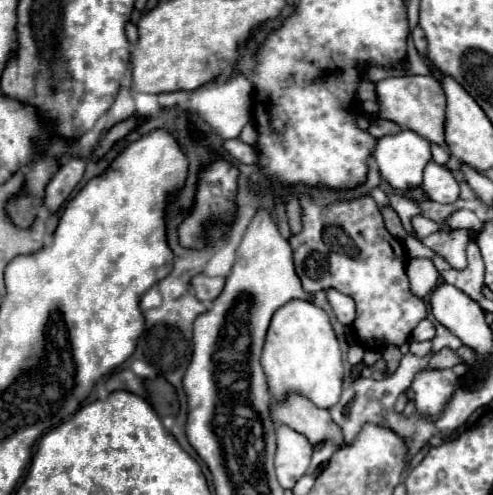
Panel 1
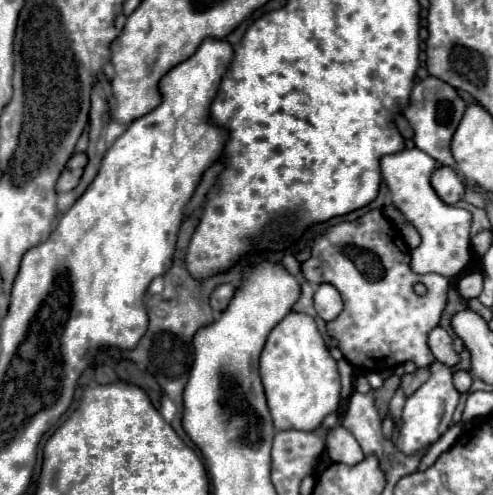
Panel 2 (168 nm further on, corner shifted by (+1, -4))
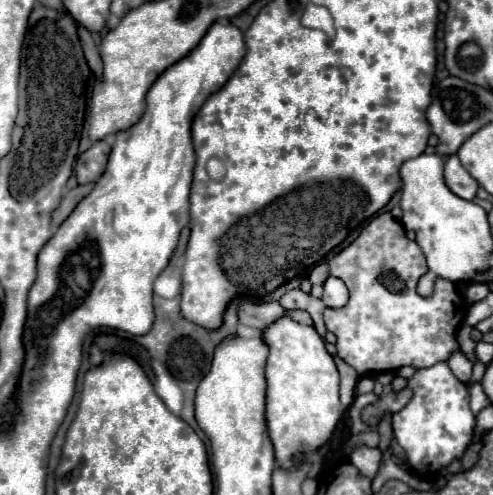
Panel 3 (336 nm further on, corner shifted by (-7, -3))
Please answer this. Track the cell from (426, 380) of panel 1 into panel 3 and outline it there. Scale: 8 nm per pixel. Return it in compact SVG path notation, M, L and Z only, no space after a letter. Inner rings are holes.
M446 362L418 370L408 386L414 390L414 398L392 416L394 436L404 448L412 470L422 478L434 478L442 466L460 458L472 440L474 414L468 406L468 386L456 380Z

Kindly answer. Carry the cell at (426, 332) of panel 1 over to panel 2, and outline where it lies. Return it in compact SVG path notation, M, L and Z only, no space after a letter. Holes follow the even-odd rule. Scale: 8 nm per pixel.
M436 327L430 335L428 335L428 345L436 357L436 361L448 365L448 367L454 367L458 365L460 361L460 355L452 349L452 337L442 329L442 327Z

